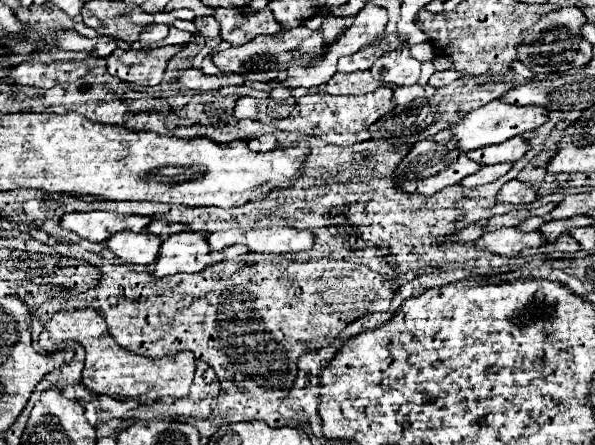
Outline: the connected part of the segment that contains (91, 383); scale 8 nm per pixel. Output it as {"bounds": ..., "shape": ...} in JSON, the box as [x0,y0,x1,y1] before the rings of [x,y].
{"bounds":[39,308,195,402],"shape":[[[95,308],[59,310],[45,324],[39,336],[39,346],[45,352],[55,352],[63,348],[67,340],[79,342],[87,352],[85,368],[83,368],[83,384],[95,394],[105,394],[119,400],[137,400],[137,402],[153,402],[163,396],[183,398],[189,394],[189,386],[195,374],[193,352],[185,350],[165,358],[145,358],[121,348],[105,330],[107,330],[107,324]]]}

